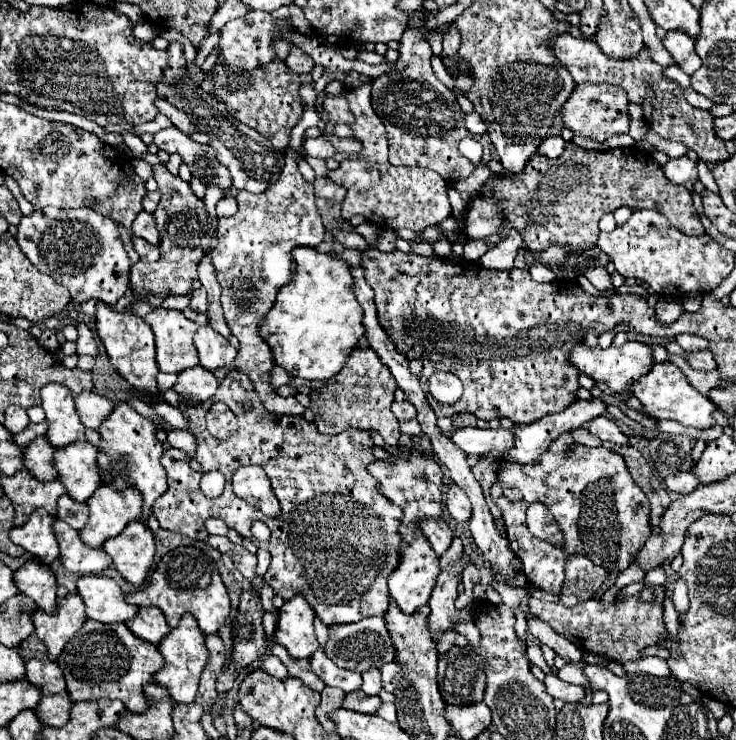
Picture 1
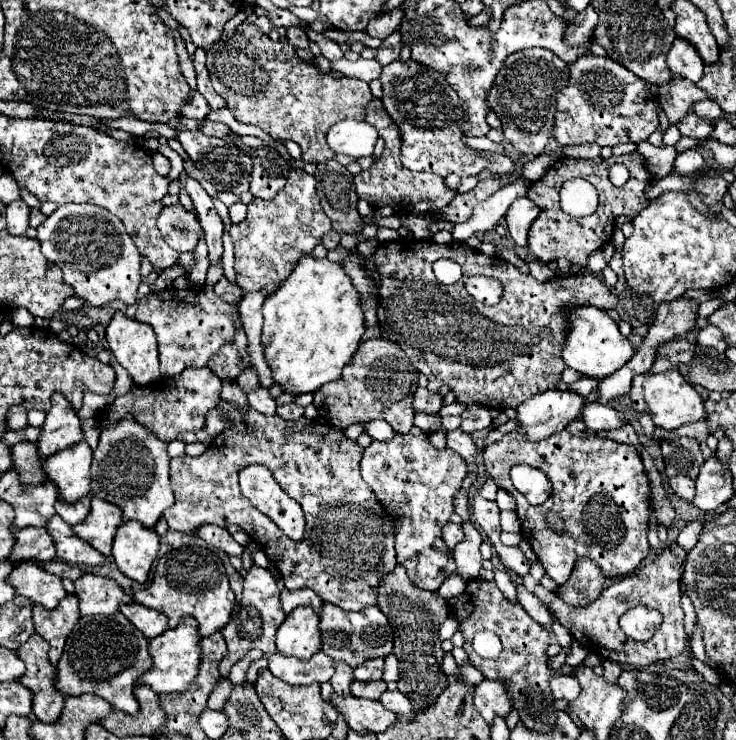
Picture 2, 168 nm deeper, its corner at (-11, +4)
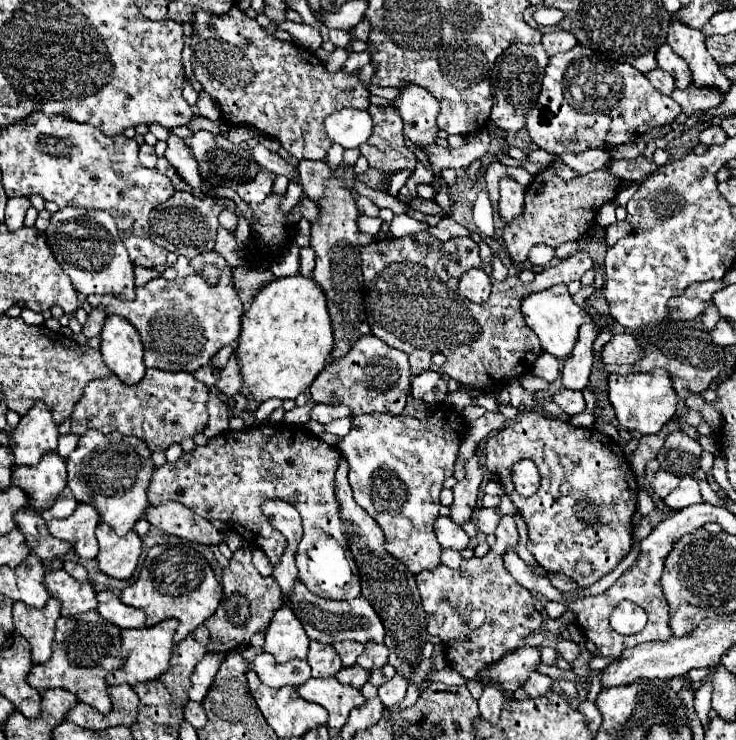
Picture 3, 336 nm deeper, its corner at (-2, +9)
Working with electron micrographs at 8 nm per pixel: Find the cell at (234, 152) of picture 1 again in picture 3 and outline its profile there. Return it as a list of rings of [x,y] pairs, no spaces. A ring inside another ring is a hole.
[[[261,170],[253,180],[245,182],[245,184],[239,184],[237,186],[237,194],[239,194],[239,198],[243,202],[259,204],[271,192],[271,186],[273,186],[273,172]]]

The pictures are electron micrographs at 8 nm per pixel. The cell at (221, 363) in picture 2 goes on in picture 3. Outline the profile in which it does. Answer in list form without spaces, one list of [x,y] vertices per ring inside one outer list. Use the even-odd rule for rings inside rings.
[[[205,364],[203,368],[195,370],[195,378],[201,380],[203,384],[207,384],[207,386],[213,386],[221,378],[221,370],[215,368],[213,364]]]

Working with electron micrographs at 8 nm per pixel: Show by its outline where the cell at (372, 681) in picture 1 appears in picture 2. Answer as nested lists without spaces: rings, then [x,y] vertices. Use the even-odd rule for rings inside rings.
[[[380,657],[368,659],[368,661],[364,661],[364,665],[354,669],[354,679],[358,679],[358,681],[378,681],[378,679],[382,679],[382,669],[384,669],[384,659],[380,659]]]

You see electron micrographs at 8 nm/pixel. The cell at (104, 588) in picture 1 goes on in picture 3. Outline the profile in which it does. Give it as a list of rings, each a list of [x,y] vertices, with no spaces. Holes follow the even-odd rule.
[[[65,570],[45,574],[45,586],[51,596],[61,600],[61,616],[75,616],[99,606],[97,592],[89,580],[79,582]]]

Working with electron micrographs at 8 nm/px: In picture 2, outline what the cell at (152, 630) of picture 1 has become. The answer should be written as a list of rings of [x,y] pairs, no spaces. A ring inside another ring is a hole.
[[[128,603],[128,605],[120,605],[120,613],[134,623],[134,627],[146,637],[152,639],[156,635],[160,635],[160,631],[168,629],[168,619],[164,617],[164,613],[152,611],[148,607],[142,607],[138,603]]]

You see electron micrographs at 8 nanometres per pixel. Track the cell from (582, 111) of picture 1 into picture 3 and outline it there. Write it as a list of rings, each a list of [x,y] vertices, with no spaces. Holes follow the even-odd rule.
[[[577,44],[569,52],[549,58],[539,100],[535,108],[529,110],[525,128],[539,148],[553,154],[563,154],[583,152],[587,148],[611,148],[617,144],[627,144],[659,124],[671,124],[679,114],[679,104],[675,104],[671,96],[663,96],[661,92],[657,92],[645,78],[645,74],[641,74],[637,68],[611,60],[591,48]]]

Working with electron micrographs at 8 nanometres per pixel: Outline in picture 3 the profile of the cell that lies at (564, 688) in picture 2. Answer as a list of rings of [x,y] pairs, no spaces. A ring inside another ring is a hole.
[[[533,672],[529,678],[527,678],[527,682],[523,684],[523,688],[529,692],[529,696],[531,698],[537,698],[537,696],[543,696],[543,694],[547,694],[551,688],[553,688],[553,678],[549,678],[549,676],[545,676],[545,674],[539,674],[539,672]]]

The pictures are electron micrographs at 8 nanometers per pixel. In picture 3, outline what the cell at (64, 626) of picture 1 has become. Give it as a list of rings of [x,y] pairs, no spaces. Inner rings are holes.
[[[51,598],[45,608],[37,610],[33,606],[27,606],[23,602],[13,604],[13,622],[15,630],[29,640],[31,644],[31,656],[35,664],[47,662],[51,658],[51,646],[53,646],[53,632],[55,632],[55,620],[61,616],[61,604],[59,600]]]

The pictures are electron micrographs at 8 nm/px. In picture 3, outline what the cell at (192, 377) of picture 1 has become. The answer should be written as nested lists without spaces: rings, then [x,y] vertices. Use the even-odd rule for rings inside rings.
[[[147,370],[145,378],[135,386],[127,386],[115,376],[107,376],[87,384],[85,394],[73,410],[71,432],[83,436],[83,432],[89,428],[95,428],[103,434],[117,430],[145,440],[151,452],[167,450],[171,444],[203,432],[209,422],[207,400],[209,388],[199,384],[191,372]]]

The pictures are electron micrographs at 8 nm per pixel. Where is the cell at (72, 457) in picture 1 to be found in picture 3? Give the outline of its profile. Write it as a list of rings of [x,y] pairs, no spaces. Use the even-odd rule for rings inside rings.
[[[47,452],[37,466],[15,466],[13,484],[29,494],[29,506],[47,510],[67,484],[67,464],[57,452]]]

